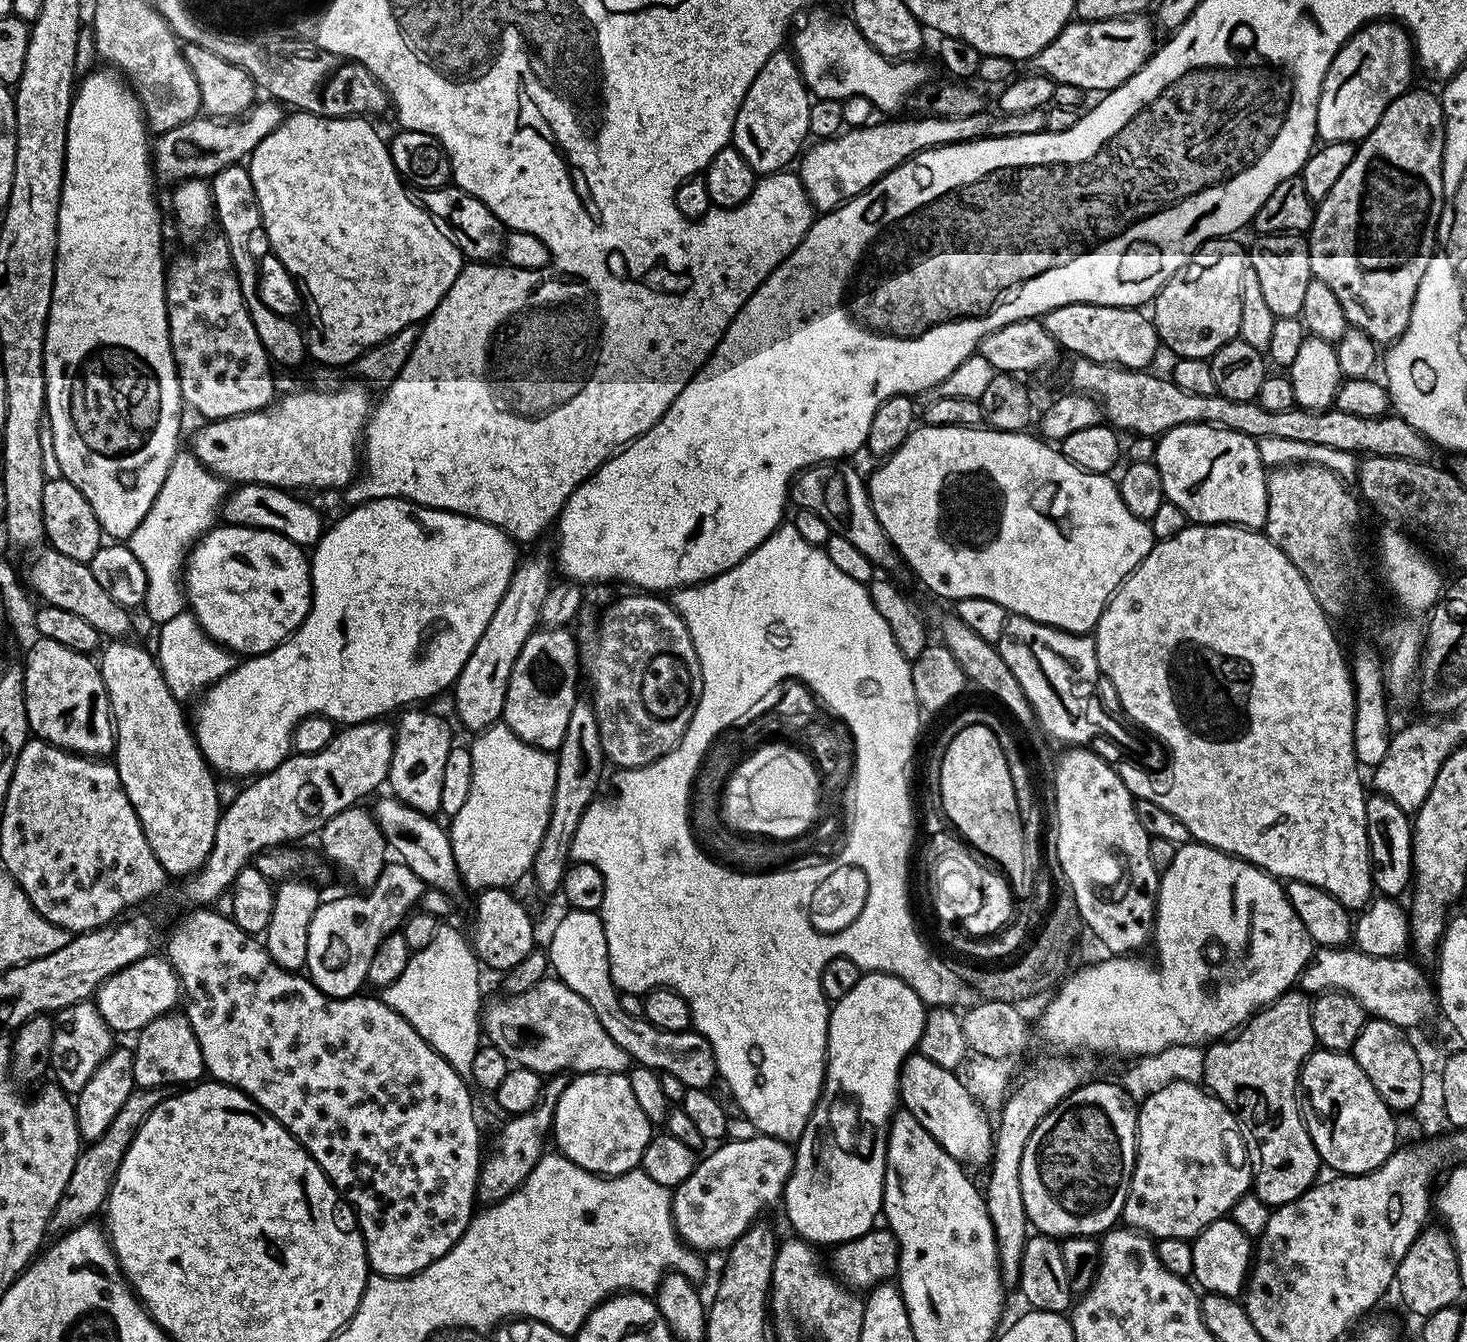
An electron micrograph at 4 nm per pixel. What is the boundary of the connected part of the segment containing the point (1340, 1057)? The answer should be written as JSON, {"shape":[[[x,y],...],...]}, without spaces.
{"shape":[[[1313,1051],[1303,1070],[1300,1072],[1300,1088],[1302,1089],[1302,1115],[1304,1125],[1308,1127],[1310,1138],[1318,1150],[1321,1161],[1328,1164],[1336,1174],[1357,1176],[1366,1174],[1386,1162],[1390,1154],[1396,1151],[1397,1117],[1386,1102],[1379,1096],[1378,1090],[1370,1082],[1370,1078],[1362,1070],[1354,1056],[1346,1052]]]}

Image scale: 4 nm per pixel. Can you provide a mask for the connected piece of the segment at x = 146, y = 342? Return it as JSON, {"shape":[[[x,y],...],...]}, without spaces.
{"shape":[[[99,70],[89,72],[79,81],[72,98],[72,109],[68,119],[68,141],[66,142],[66,154],[64,155],[64,185],[60,187],[60,209],[58,210],[58,230],[56,231],[56,277],[54,278],[54,290],[52,291],[52,305],[48,315],[48,328],[44,331],[44,381],[46,382],[46,423],[52,427],[52,433],[54,434],[55,467],[60,467],[59,475],[63,479],[69,480],[74,486],[78,486],[78,490],[82,490],[82,498],[86,498],[86,502],[90,502],[90,510],[94,510],[94,518],[98,518],[101,533],[105,537],[112,536],[108,538],[111,538],[113,541],[124,542],[127,541],[130,534],[134,534],[134,530],[138,530],[142,518],[146,518],[150,506],[154,506],[154,498],[158,494],[158,490],[162,490],[162,482],[166,482],[166,474],[170,470],[173,460],[176,459],[178,449],[181,447],[180,408],[182,409],[182,401],[180,398],[180,383],[176,373],[176,363],[174,362],[172,347],[170,346],[168,303],[166,302],[166,290],[164,289],[166,283],[164,236],[160,233],[160,208],[156,205],[156,188],[152,185],[154,169],[150,151],[150,129],[146,123],[139,95],[119,75],[113,74],[111,71],[108,72],[99,72]]]}

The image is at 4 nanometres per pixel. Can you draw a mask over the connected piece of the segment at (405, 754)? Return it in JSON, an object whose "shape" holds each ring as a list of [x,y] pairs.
{"shape":[[[412,706],[399,713],[400,721],[395,721],[394,754],[390,758],[390,770],[386,781],[391,795],[414,810],[436,814],[442,802],[442,777],[446,758],[454,746],[452,728],[436,712],[419,712]]]}

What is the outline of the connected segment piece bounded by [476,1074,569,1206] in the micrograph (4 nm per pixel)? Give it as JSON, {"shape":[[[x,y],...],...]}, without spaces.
{"shape":[[[556,1074],[544,1080],[544,1090],[540,1101],[529,1112],[513,1115],[500,1128],[496,1136],[496,1149],[483,1157],[480,1166],[480,1180],[476,1184],[476,1198],[481,1205],[497,1204],[506,1198],[515,1188],[521,1188],[534,1166],[545,1155],[544,1135],[549,1135],[552,1119],[558,1106],[558,1098],[562,1098],[562,1090],[566,1090],[569,1077]]]}

